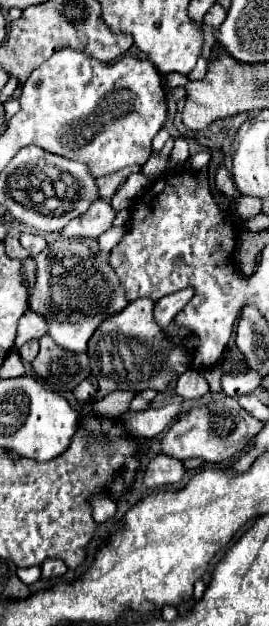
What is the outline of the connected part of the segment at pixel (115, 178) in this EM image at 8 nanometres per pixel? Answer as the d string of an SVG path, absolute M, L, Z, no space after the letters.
M129 166L129 168L123 168L123 170L107 176L107 178L99 178L99 180L97 180L99 196L101 196L103 200L109 200L109 198L117 192L117 188L119 188L131 174L135 174L135 172L139 172L139 170L141 170L141 166Z

